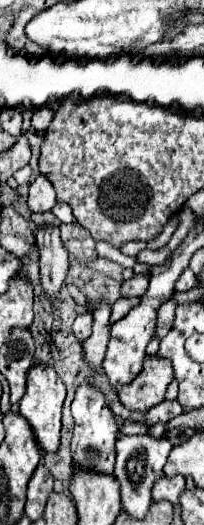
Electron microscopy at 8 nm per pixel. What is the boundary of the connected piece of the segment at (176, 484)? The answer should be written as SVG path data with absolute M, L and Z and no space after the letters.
M162 476L162 480L158 480L158 484L154 484L152 496L154 496L154 502L168 500L174 506L178 506L180 504L180 496L182 496L184 490L186 490L186 480L182 476L174 476L174 478Z

